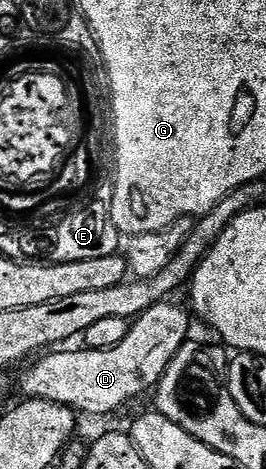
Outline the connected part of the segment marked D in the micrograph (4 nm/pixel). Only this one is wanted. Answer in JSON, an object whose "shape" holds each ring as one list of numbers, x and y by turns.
{"shape":[[165,300,139,314,129,325,126,340,122,340,122,344,114,348,60,348,45,353,41,362,33,361,33,366,25,372,23,397,71,406,84,415,112,414,115,410,122,409,127,402,134,401,139,394,144,394,147,390,149,393,159,384,170,360,174,360,176,353,190,338,188,329,191,328,193,319,185,307,184,311,174,303,175,301]]}

